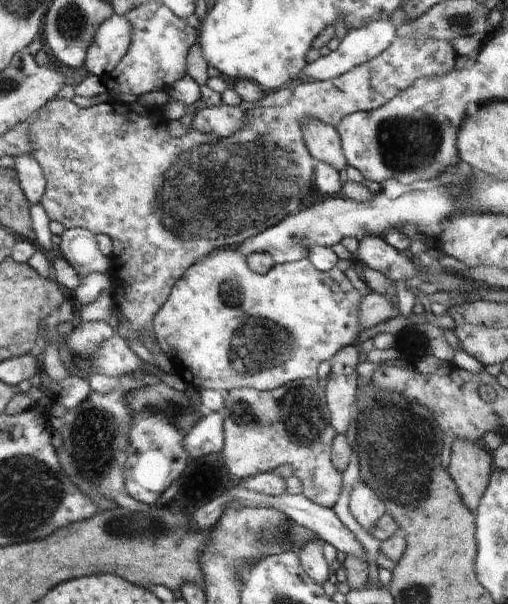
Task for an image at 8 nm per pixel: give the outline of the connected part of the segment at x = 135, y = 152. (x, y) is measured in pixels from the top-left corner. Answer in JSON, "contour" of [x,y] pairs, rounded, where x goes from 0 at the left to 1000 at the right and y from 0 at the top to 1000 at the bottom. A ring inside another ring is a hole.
{"contour":[[[778,60],[772,73],[742,94],[699,109],[691,118],[669,124],[654,132],[624,132],[612,136],[585,136],[575,142],[577,161],[567,174],[555,177],[506,177],[498,182],[484,184],[488,200],[480,209],[463,219],[459,224],[445,228],[431,228],[423,222],[400,222],[392,217],[374,217],[368,224],[344,230],[329,217],[329,202],[317,199],[317,179],[287,174],[276,164],[268,169],[248,172],[246,169],[211,167],[191,172],[177,179],[159,179],[142,166],[128,162],[104,164],[89,177],[81,180],[57,200],[59,232],[67,237],[63,258],[77,268],[91,291],[91,316],[79,333],[87,343],[98,366],[114,366],[132,377],[167,377],[179,386],[207,387],[219,394],[220,412],[219,435],[209,452],[215,455],[211,464],[213,477],[219,485],[219,498],[226,505],[238,525],[232,528],[232,553],[248,565],[272,565],[281,570],[283,561],[278,553],[287,553],[301,566],[309,568],[303,560],[303,525],[317,515],[319,505],[329,498],[337,477],[344,472],[350,462],[360,459],[366,445],[372,445],[380,435],[404,425],[404,422],[419,417],[427,411],[469,411],[476,401],[494,391],[506,389],[522,379],[547,371],[553,364],[561,364],[565,358],[583,354],[589,348],[606,343],[608,336],[602,329],[612,320],[612,306],[618,305],[618,263],[608,255],[600,235],[594,232],[596,210],[604,199],[616,195],[642,205],[663,210],[675,197],[699,185],[720,185],[766,171],[791,152],[795,147],[809,144],[821,132],[854,129],[856,126],[874,126],[896,111],[896,101],[902,94],[888,70],[880,66],[854,66],[841,63],[835,66],[811,66],[803,61]]]}

